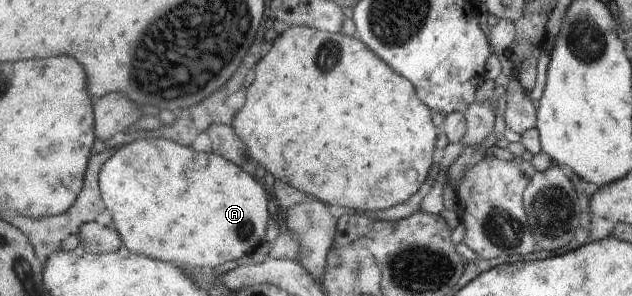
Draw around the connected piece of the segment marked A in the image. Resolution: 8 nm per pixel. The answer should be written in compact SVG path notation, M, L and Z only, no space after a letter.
M140 139L124 144L106 161L99 184L102 198L114 215L114 229L130 253L180 264L184 269L206 266L216 269L252 254L264 242L271 218L268 202L273 196L242 166L213 152L194 151L180 141Z

